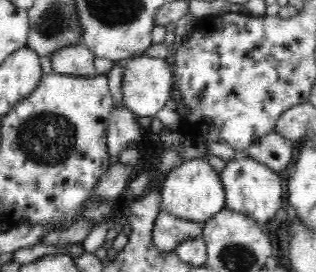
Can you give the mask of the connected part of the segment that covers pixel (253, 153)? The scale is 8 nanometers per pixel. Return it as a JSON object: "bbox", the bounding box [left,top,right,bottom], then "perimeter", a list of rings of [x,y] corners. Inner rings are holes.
{"bbox":[248,132,292,172],"perimeter":[[[274,132],[267,133],[248,147],[248,157],[275,172],[282,171],[292,161],[292,142]]]}

